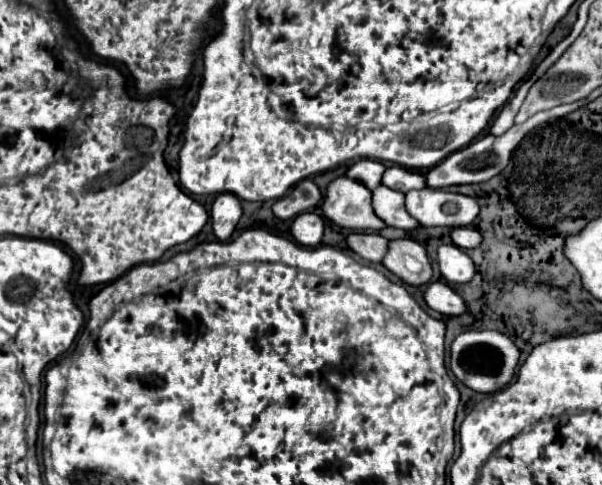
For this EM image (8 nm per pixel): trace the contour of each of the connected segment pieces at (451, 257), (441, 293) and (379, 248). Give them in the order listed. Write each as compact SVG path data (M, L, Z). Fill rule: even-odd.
M439 246L439 270L451 284L465 284L475 276L473 260L457 246Z
M431 282L425 292L425 302L429 308L433 308L439 314L445 316L461 316L467 312L465 300L447 284L443 282Z
M349 234L347 244L369 262L383 262L383 256L389 250L389 240L381 234Z

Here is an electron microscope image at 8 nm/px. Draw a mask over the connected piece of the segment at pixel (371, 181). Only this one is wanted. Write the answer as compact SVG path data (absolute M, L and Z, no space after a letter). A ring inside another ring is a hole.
M359 160L359 162L355 162L347 170L347 176L351 180L357 180L357 182L365 184L369 190L375 190L375 188L381 186L381 178L383 178L385 170L387 170L387 166L383 162L377 162L377 160Z

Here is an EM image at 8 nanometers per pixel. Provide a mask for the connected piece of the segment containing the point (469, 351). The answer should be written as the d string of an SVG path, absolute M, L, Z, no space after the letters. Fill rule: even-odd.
M469 330L455 338L451 344L451 370L453 374L475 392L497 392L505 388L517 368L519 348L515 342L497 330Z

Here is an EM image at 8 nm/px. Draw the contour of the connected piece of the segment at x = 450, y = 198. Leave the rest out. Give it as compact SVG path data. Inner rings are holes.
M435 188L413 190L405 196L409 214L419 220L421 226L471 226L481 210L477 198L473 196L443 192Z

